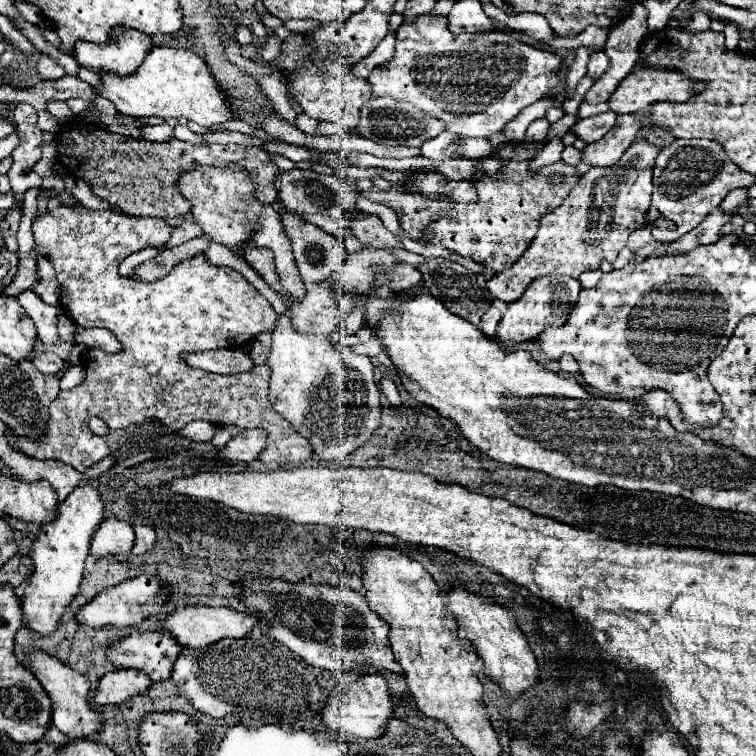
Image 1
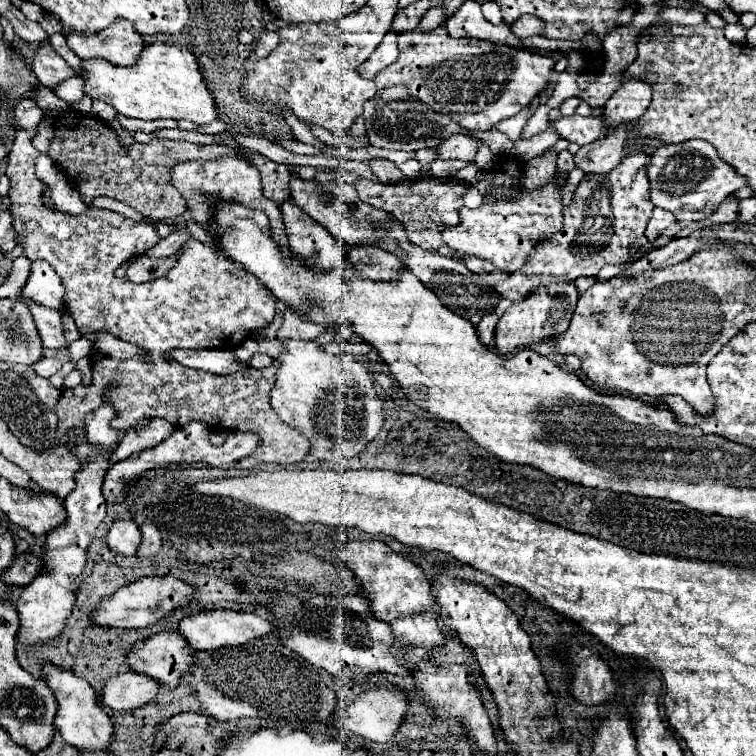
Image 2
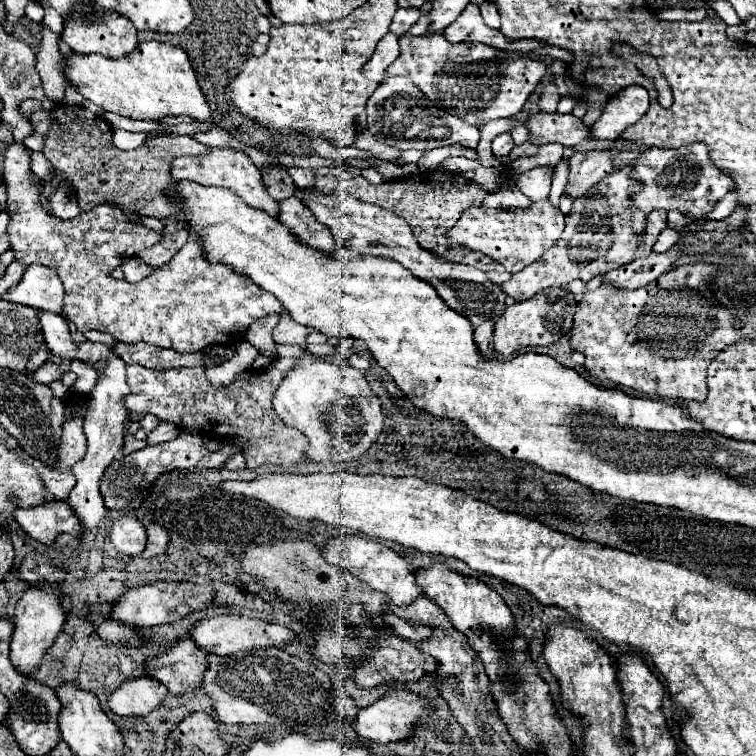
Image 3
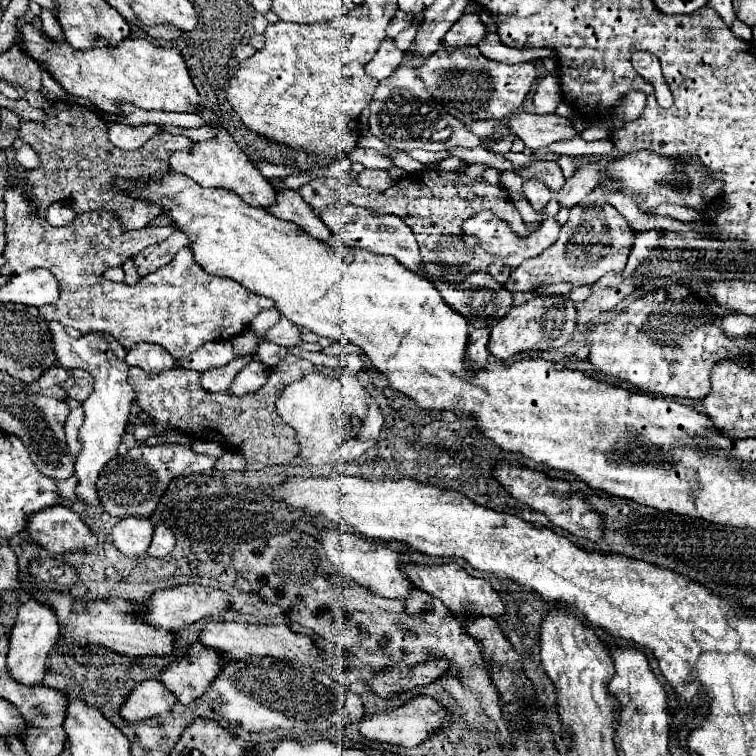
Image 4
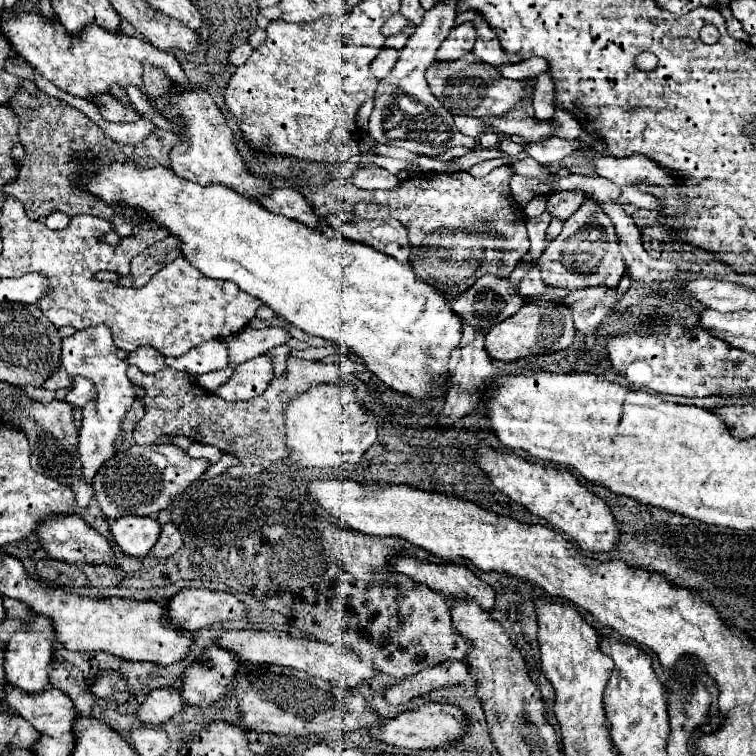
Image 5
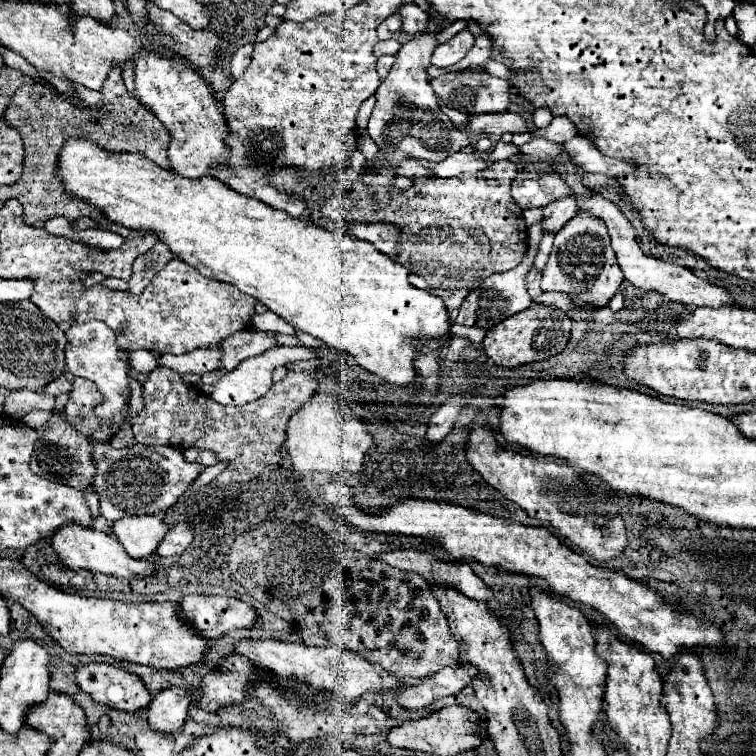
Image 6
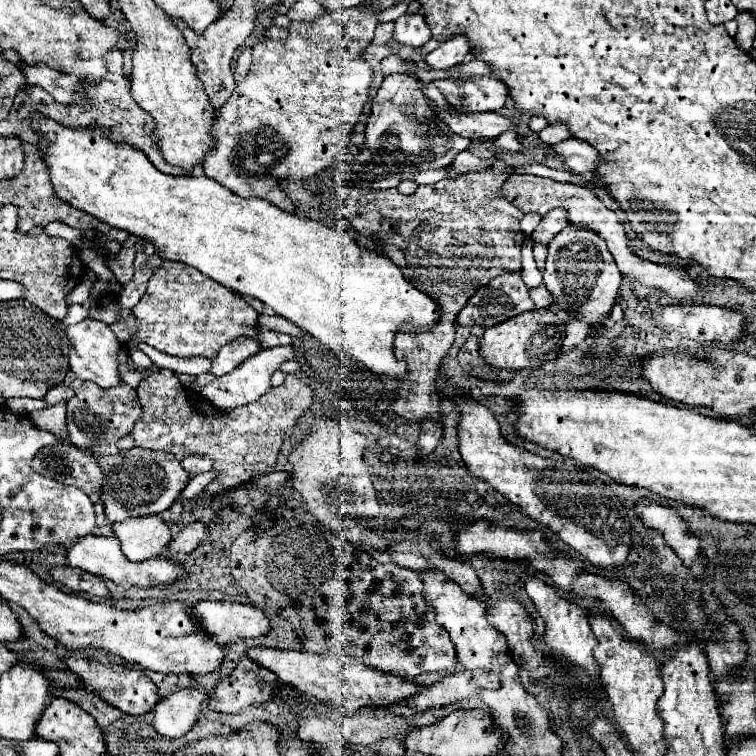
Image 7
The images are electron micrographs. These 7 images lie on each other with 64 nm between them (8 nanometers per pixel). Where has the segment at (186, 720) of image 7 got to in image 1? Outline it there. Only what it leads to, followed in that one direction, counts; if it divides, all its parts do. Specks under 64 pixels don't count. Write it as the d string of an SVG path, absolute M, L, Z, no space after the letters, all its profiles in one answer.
M116 670L100 680L96 690L98 706L118 706L142 696L152 686L152 680L138 670Z

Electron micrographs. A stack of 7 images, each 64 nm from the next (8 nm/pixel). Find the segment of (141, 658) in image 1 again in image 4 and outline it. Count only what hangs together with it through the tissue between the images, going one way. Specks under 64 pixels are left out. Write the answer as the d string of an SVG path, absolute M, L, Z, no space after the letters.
M196 642L188 656L180 656L178 664L162 672L162 684L182 702L190 704L204 696L222 670L222 654Z

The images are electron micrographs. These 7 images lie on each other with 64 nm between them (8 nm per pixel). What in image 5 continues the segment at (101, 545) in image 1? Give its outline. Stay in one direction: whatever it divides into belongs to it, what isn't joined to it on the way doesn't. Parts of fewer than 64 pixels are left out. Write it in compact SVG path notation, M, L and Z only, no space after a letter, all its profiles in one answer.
M122 516L110 526L110 530L124 554L144 558L156 544L162 524L150 516Z

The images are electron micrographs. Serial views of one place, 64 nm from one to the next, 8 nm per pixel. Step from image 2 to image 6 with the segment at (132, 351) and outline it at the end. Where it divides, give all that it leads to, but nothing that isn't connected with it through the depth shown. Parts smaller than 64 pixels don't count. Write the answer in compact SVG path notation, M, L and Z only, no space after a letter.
M134 350L128 354L128 364L140 372L140 374L150 374L154 368L158 368L158 362L154 360L150 350Z

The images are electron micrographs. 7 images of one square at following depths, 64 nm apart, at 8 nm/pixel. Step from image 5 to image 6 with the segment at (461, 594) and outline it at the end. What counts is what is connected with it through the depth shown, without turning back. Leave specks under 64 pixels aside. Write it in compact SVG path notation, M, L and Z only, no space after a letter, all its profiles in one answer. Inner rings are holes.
M410 548L410 550L382 553L378 558L390 564L390 566L396 566L396 568L406 570L406 572L416 572L416 574L424 576L428 582L434 582L432 558L426 552ZM460 564L458 566L458 578L456 580L450 580L450 584L462 592L464 596L468 598L474 598L474 600L484 600L488 602L488 598L492 596L492 590L472 572L472 568L468 564Z

